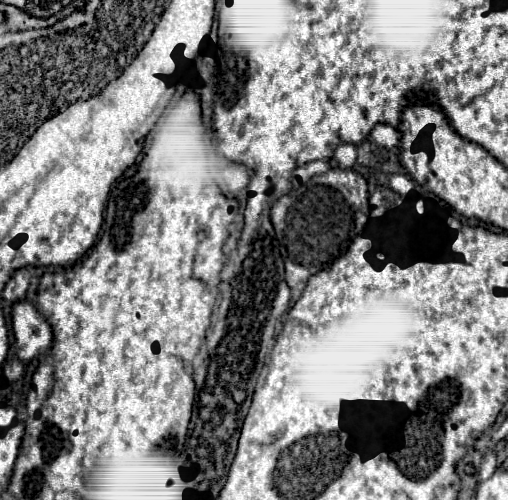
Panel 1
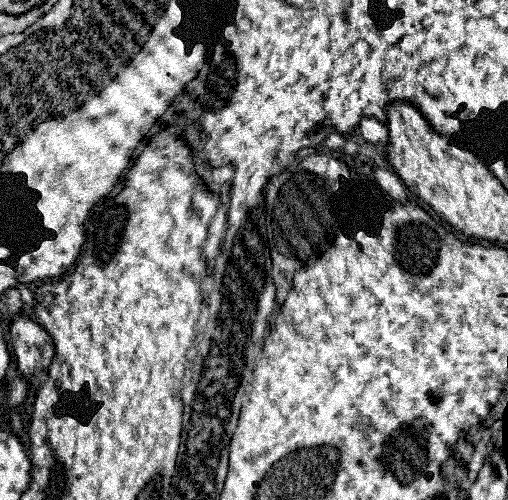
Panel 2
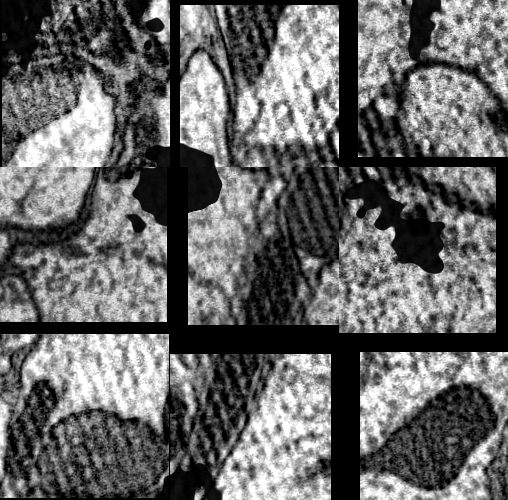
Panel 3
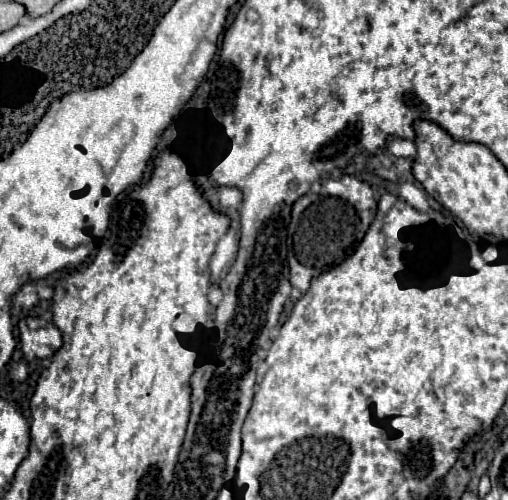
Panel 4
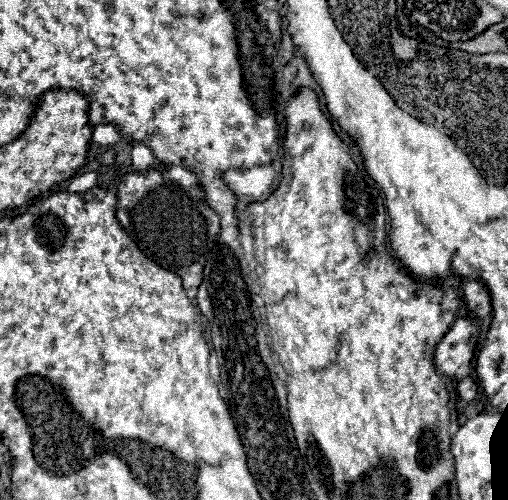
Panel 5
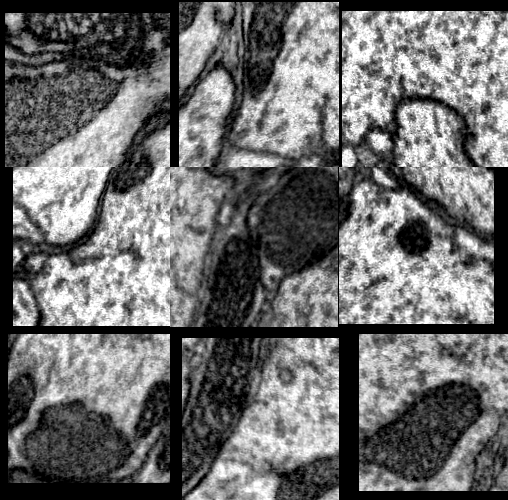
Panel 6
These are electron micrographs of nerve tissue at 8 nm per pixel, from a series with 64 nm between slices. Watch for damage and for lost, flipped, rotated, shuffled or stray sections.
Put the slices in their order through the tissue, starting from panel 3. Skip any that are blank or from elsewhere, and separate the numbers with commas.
3, 6, 5, 1, 2, 4

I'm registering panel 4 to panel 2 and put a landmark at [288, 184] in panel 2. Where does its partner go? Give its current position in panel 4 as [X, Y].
[307, 204]

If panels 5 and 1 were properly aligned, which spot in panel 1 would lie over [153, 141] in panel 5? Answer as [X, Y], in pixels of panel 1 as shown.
[329, 134]

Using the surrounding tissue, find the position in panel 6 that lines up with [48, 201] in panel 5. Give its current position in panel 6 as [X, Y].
[418, 210]

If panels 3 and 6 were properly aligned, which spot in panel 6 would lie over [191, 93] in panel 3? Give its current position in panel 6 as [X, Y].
[204, 92]

